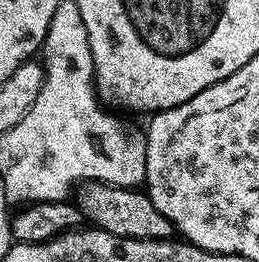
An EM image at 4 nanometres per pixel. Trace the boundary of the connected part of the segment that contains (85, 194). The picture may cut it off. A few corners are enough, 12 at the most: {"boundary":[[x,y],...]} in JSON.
{"boundary":[[85,182],[83,221],[130,240],[168,240],[143,189]]}

